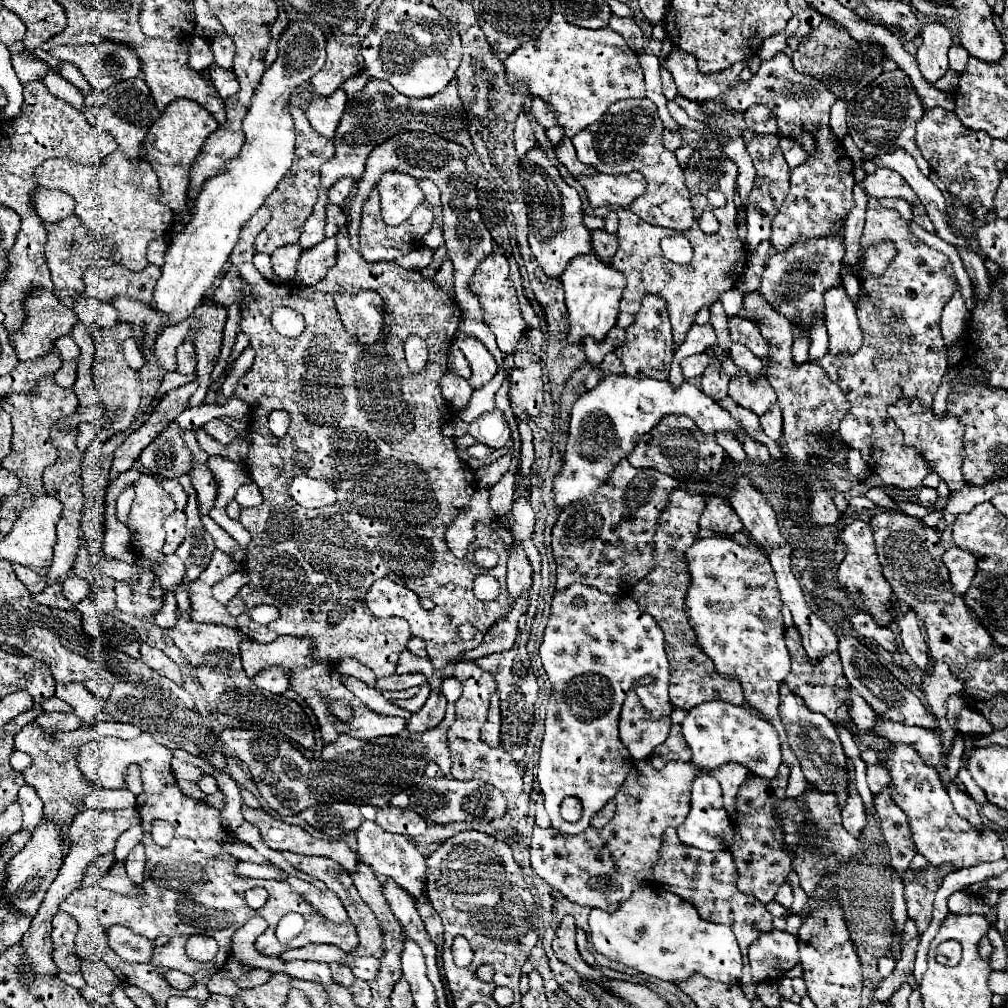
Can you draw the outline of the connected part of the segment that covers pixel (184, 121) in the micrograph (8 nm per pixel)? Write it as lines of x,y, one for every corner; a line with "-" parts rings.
183,98
183,100
171,102
165,108
165,112
149,128
149,134
143,140
143,146
147,148
149,164
159,178
161,204
169,206
175,214
181,214
183,222
189,222
189,218
191,218
189,170
191,170
193,162
197,160
197,154
199,154
205,138
209,138
209,134
213,134
213,130
217,130
217,128
219,128
217,120
203,106
199,106
193,100

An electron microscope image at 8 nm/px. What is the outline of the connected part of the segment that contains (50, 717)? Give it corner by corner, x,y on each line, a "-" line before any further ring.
43,712
36,722
48,736
52,736
52,732
69,732
82,726
80,718
67,712

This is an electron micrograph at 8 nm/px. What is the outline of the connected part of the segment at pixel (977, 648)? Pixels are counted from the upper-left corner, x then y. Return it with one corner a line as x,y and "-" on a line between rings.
901,510
881,512
873,516
869,524
873,526
883,576
893,588
895,598
909,606
923,622
929,654
933,660
945,660
953,678
957,678
959,666
967,666
969,660
993,656
995,652
1007,650
993,642
989,630
985,630
973,610
965,606
965,596
951,592
949,572
945,570
945,562
941,562
941,554
945,554
945,548
939,542
937,530
925,526
919,518
903,514

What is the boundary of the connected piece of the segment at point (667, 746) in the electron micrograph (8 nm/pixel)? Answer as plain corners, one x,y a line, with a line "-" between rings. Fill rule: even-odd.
673,708
673,712
671,712
671,732
669,732
669,736
667,736
667,740
661,744
661,746
657,746
655,750
653,750
653,754
649,756
649,762
659,770
659,768
663,768
667,762
671,762
671,760
691,760
691,748
687,746
687,742
685,742
685,738
683,738
683,734
681,734
681,722
685,720
685,716
687,716
687,710
677,710
677,708

